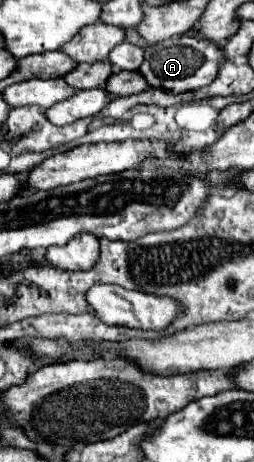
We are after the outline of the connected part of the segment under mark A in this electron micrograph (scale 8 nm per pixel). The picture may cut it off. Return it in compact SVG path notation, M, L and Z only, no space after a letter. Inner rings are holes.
M181 36L177 40L163 40L159 44L153 44L149 56L145 50L145 62L141 64L139 72L145 76L145 80L149 80L153 88L165 88L171 94L181 94L211 84L217 78L217 70L223 62L225 52L221 44L205 38L201 40L195 36Z

